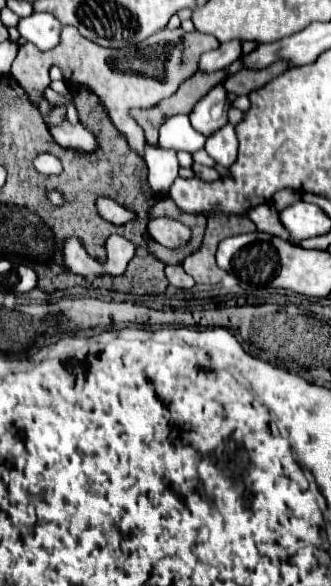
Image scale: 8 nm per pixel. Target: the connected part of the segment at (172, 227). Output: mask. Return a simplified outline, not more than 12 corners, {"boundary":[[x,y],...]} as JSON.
{"boundary":[[171,218],[149,220],[149,234],[167,248],[191,238],[185,224]]}

